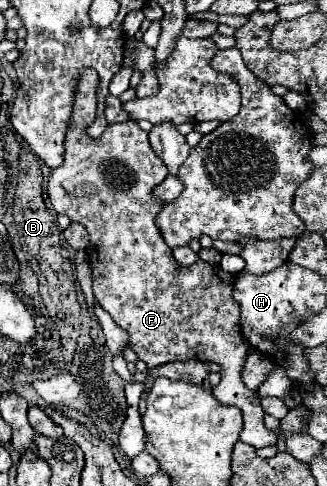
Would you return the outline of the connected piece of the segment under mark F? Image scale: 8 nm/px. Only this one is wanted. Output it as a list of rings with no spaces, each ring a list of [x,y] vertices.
[[[83,70],[73,124],[65,140],[65,160],[51,172],[47,182],[55,212],[83,224],[89,232],[87,256],[93,272],[93,294],[115,324],[129,334],[131,348],[149,368],[191,358],[217,362],[222,378],[212,393],[221,404],[241,410],[245,420],[241,442],[253,448],[277,444],[277,434],[263,424],[259,394],[247,390],[241,380],[249,344],[241,334],[239,304],[231,294],[235,276],[203,260],[189,268],[175,262],[155,224],[165,204],[153,196],[153,188],[165,180],[167,166],[151,150],[147,132],[133,120],[107,126],[99,138],[89,138],[83,130],[95,120],[97,80],[95,70]]]

